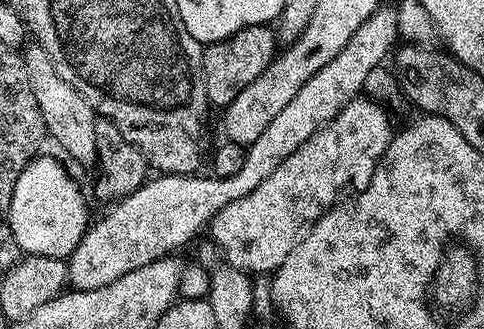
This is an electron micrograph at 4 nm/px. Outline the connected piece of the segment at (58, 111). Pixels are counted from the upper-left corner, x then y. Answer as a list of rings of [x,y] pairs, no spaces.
[[[30,46],[21,52],[21,57],[26,62],[28,85],[32,85],[36,105],[40,105],[40,117],[46,126],[47,136],[51,140],[54,138],[66,150],[68,158],[75,159],[78,163],[93,164],[98,154],[96,153],[96,125],[94,124],[96,113],[92,105],[88,105],[85,97],[76,89],[72,89],[72,85],[68,85],[68,81],[64,81],[60,73],[56,73],[52,65],[52,57],[48,57],[43,47]]]

